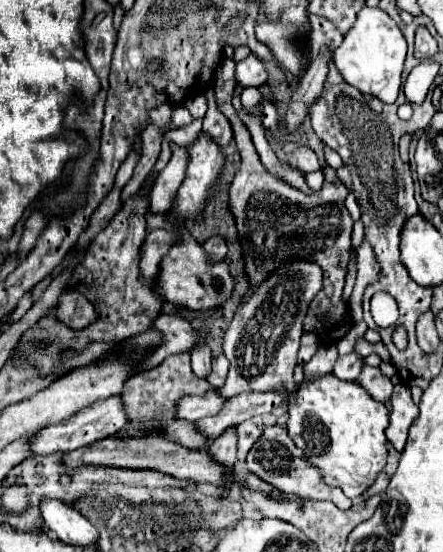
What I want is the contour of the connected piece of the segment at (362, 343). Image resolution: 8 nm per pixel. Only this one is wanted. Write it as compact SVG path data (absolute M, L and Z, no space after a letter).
M360 339L360 341L356 343L356 353L360 353L362 357L366 357L366 355L370 355L370 353L378 353L378 355L382 357L382 361L390 363L390 353L388 353L386 345L382 345L382 341L380 341L380 343L368 343L366 339Z

